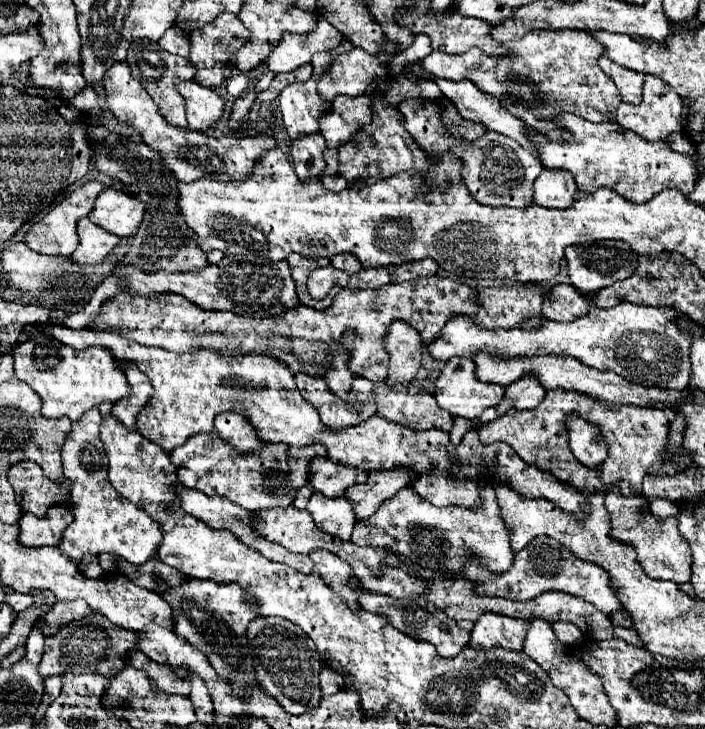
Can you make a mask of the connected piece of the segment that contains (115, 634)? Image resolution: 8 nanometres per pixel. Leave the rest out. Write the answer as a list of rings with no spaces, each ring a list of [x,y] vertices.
[[[91,611],[89,617],[73,621],[73,625],[65,625],[59,629],[57,635],[45,637],[45,653],[39,663],[39,673],[41,677],[51,677],[51,675],[65,675],[65,673],[101,673],[105,679],[113,679],[121,669],[127,667],[127,653],[137,645],[137,633],[129,633],[129,629],[117,629],[103,613]]]

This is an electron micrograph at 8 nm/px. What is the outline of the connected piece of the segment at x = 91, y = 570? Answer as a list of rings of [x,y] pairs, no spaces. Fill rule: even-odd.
[[[87,555],[87,557],[83,559],[83,563],[85,563],[85,567],[83,567],[83,575],[85,575],[85,577],[101,577],[101,575],[103,575],[101,565],[99,565],[91,555]]]

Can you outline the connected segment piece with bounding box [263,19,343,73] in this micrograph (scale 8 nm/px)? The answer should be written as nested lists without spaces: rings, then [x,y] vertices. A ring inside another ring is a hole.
[[[319,19],[317,29],[307,35],[283,33],[283,37],[273,45],[269,57],[265,59],[265,67],[273,73],[293,71],[297,65],[311,63],[315,53],[331,51],[341,43],[341,33],[325,19]]]

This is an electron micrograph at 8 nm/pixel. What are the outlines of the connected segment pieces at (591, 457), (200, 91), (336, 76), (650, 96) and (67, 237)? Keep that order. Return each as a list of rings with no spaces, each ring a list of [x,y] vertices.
[[[579,417],[567,419],[569,429],[569,445],[573,455],[587,467],[599,465],[607,457],[607,445],[599,435],[599,429]]]
[[[195,81],[177,83],[177,91],[185,99],[185,115],[189,121],[189,129],[209,129],[221,117],[223,99],[217,91],[207,89]]]
[[[351,49],[335,57],[335,63],[329,65],[329,71],[325,71],[317,87],[321,99],[333,103],[337,95],[363,95],[371,79],[383,75],[387,75],[387,67],[381,65],[377,57],[363,49]]]
[[[645,75],[645,87],[643,87],[645,99],[641,101],[641,105],[627,105],[621,103],[617,109],[617,123],[625,129],[637,131],[637,135],[647,137],[647,139],[667,139],[671,133],[681,131],[681,107],[683,107],[683,99],[677,97],[677,93],[673,89],[669,89],[669,85],[665,85],[663,81],[659,81],[659,77],[649,77]]]
[[[89,181],[81,187],[77,187],[73,191],[73,195],[65,197],[63,201],[59,201],[39,223],[35,223],[31,227],[31,231],[25,235],[25,245],[29,245],[29,249],[37,251],[37,253],[45,253],[45,255],[65,255],[69,257],[75,247],[79,245],[79,237],[77,237],[77,221],[81,217],[87,217],[87,213],[93,209],[93,203],[99,195],[99,191],[105,189],[103,183],[99,181]]]

